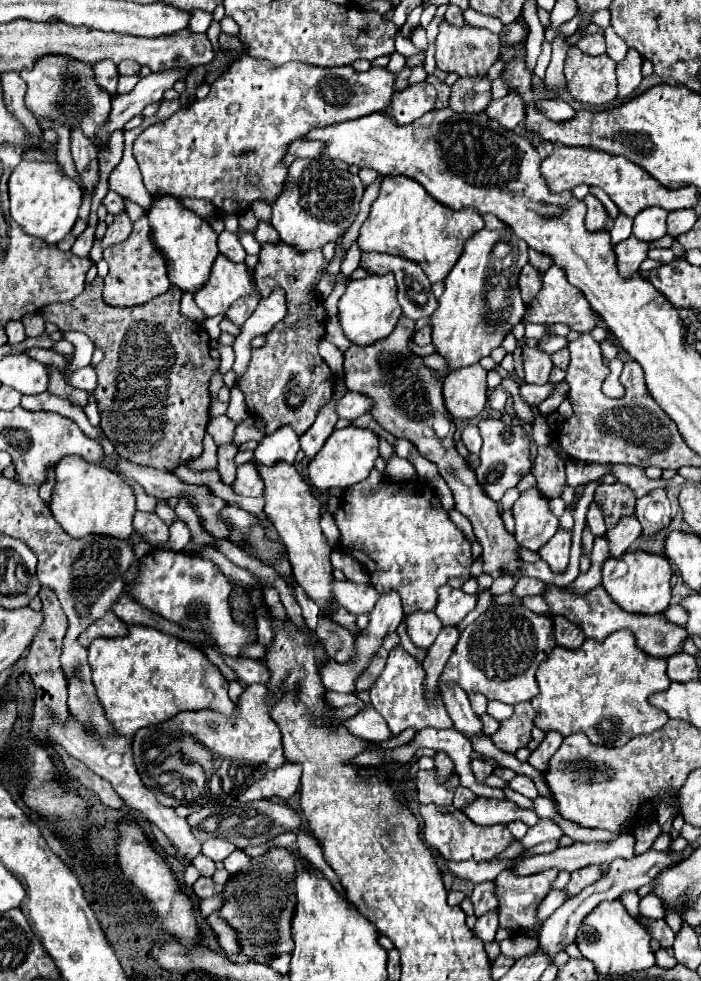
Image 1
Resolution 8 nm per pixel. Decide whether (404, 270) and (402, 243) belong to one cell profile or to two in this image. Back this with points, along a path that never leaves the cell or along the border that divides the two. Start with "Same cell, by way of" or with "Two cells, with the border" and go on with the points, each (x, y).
Two cells, with the border (362, 251), (379, 252), (383, 253), (383, 255), (401, 256), (408, 260), (415, 260), (423, 267), (424, 274), (433, 284)

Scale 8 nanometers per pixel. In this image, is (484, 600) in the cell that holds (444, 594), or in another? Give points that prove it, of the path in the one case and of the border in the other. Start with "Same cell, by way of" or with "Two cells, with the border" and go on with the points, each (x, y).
Two cells, with the border (457, 626), (476, 608), (477, 594)

